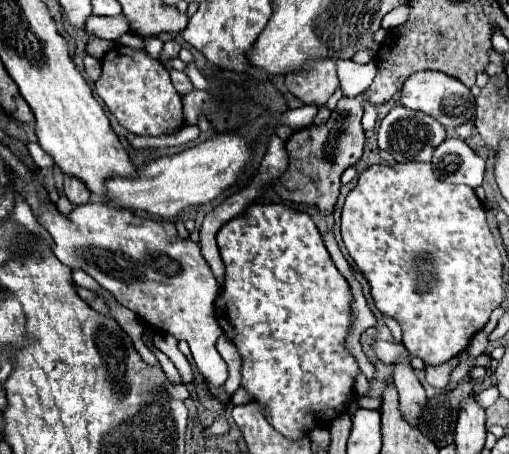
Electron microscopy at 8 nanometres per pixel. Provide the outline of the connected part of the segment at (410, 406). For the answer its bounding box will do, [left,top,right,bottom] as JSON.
[393,354,427,424]

